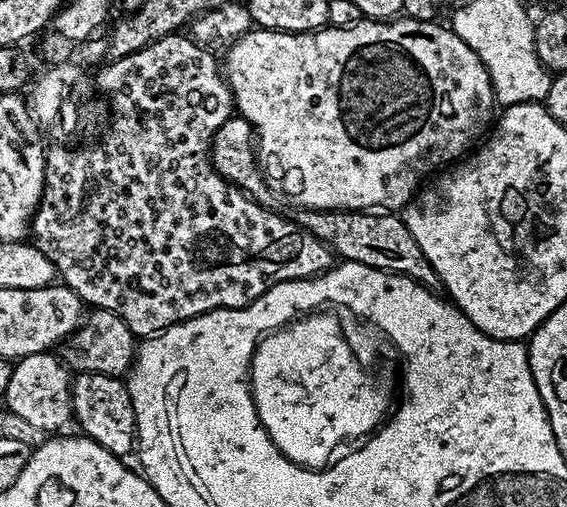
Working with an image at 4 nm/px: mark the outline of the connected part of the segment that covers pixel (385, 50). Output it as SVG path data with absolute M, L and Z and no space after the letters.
M398 17L388 21L362 21L350 27L326 25L319 31L250 29L224 52L223 74L225 82L229 84L229 91L233 94L236 114L242 115L253 126L260 166L267 172L270 180L282 179L283 194L290 195L297 205L310 211L380 209L385 213L400 212L412 201L413 196L430 176L458 162L486 134L490 126L489 114L492 113L493 107L495 108L493 86L483 61L475 57L469 45L459 41L459 37L452 29L448 26L440 27L437 21L428 19Z

